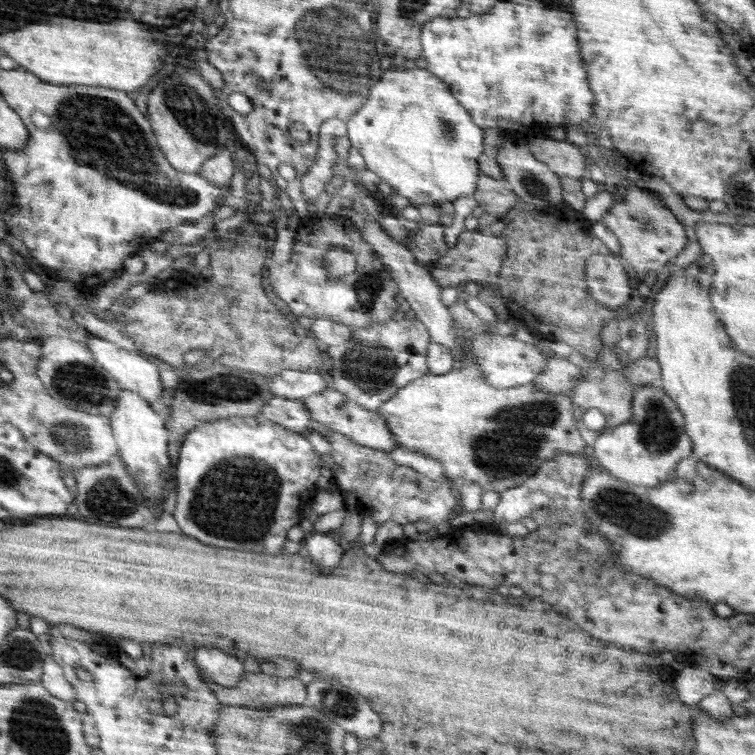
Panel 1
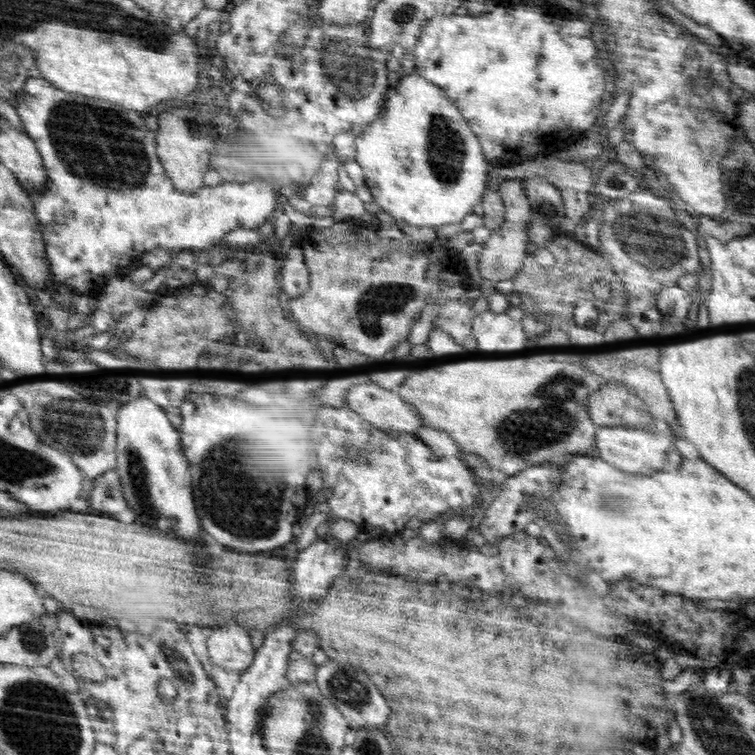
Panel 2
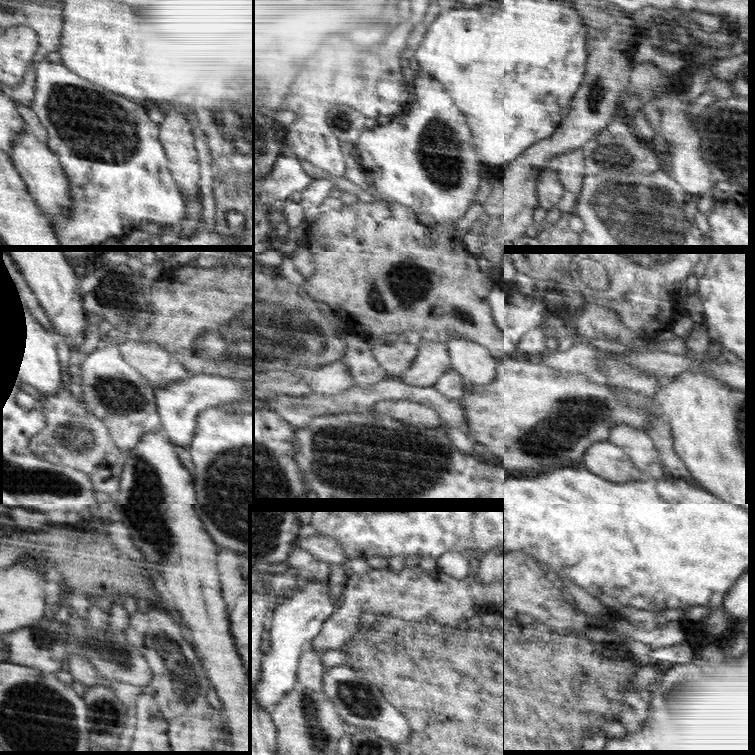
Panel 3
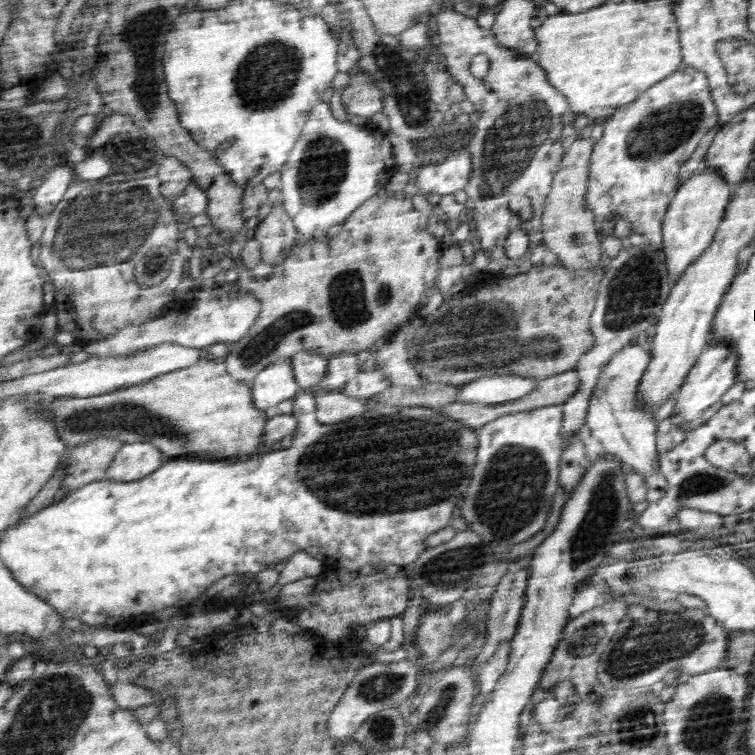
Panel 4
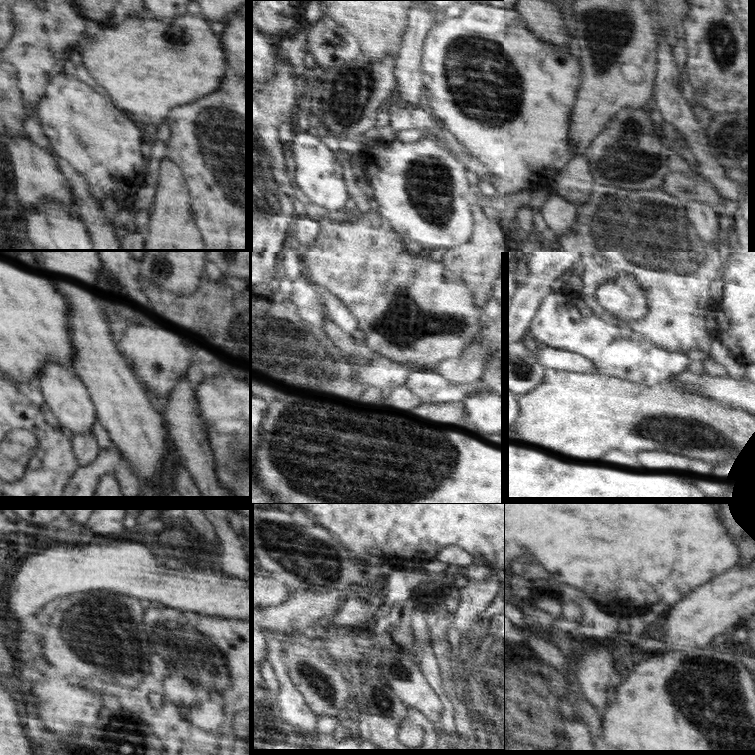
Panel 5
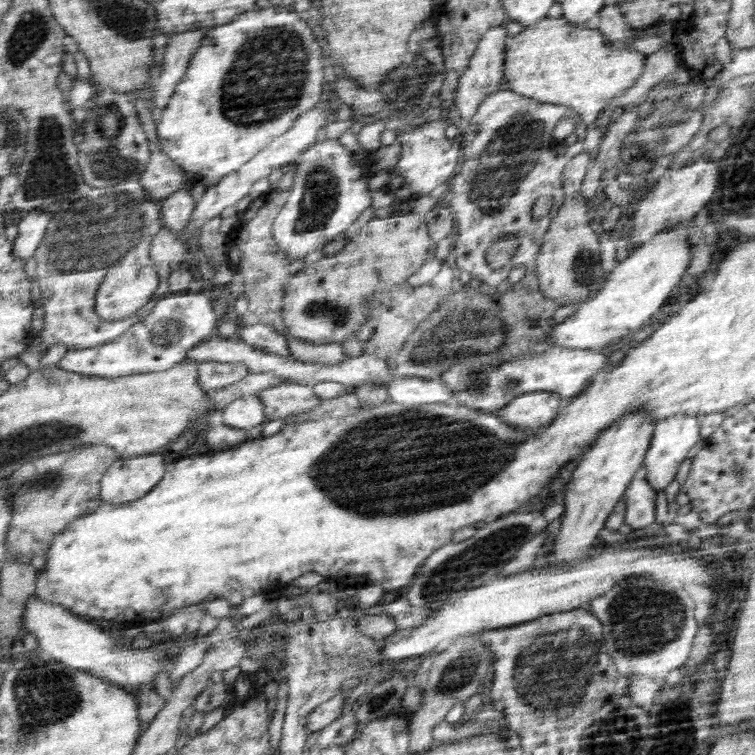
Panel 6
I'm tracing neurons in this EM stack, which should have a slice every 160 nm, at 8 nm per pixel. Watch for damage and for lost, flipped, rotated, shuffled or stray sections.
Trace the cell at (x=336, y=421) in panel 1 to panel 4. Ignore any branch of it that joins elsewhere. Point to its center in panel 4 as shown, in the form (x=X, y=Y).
(x=332, y=408)

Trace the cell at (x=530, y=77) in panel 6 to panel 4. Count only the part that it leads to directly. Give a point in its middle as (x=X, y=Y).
(x=600, y=59)

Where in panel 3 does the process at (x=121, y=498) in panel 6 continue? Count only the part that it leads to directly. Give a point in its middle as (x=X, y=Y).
(x=607, y=460)

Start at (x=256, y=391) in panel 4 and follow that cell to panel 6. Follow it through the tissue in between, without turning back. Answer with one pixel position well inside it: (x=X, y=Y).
(x=246, y=413)

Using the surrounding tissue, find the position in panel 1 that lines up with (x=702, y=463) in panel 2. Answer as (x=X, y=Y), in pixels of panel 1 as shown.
(x=703, y=471)

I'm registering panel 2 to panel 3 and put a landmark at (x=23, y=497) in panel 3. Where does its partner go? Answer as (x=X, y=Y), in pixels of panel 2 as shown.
(x=19, y=485)

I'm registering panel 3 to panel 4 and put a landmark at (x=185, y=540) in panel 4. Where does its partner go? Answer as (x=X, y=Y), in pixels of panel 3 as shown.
(x=561, y=534)

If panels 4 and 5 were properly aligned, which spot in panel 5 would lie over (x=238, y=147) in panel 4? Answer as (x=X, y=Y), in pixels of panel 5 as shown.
(x=506, y=153)

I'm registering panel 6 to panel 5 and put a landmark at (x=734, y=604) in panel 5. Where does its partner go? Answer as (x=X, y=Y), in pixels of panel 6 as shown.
(x=24, y=620)

